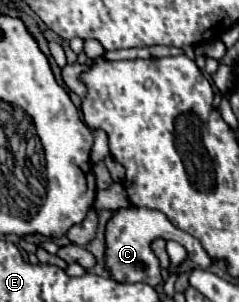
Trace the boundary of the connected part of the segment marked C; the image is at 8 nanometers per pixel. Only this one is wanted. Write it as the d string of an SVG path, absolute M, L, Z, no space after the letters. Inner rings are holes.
M132 206L126 210L118 210L106 226L106 268L110 270L112 278L118 282L144 282L150 286L158 286L162 282L160 266L158 266L158 258L150 250L150 242L154 238L174 240L182 244L186 248L188 258L202 269L212 264L212 258L208 256L208 252L202 248L200 242L188 232L176 228L162 212Z

